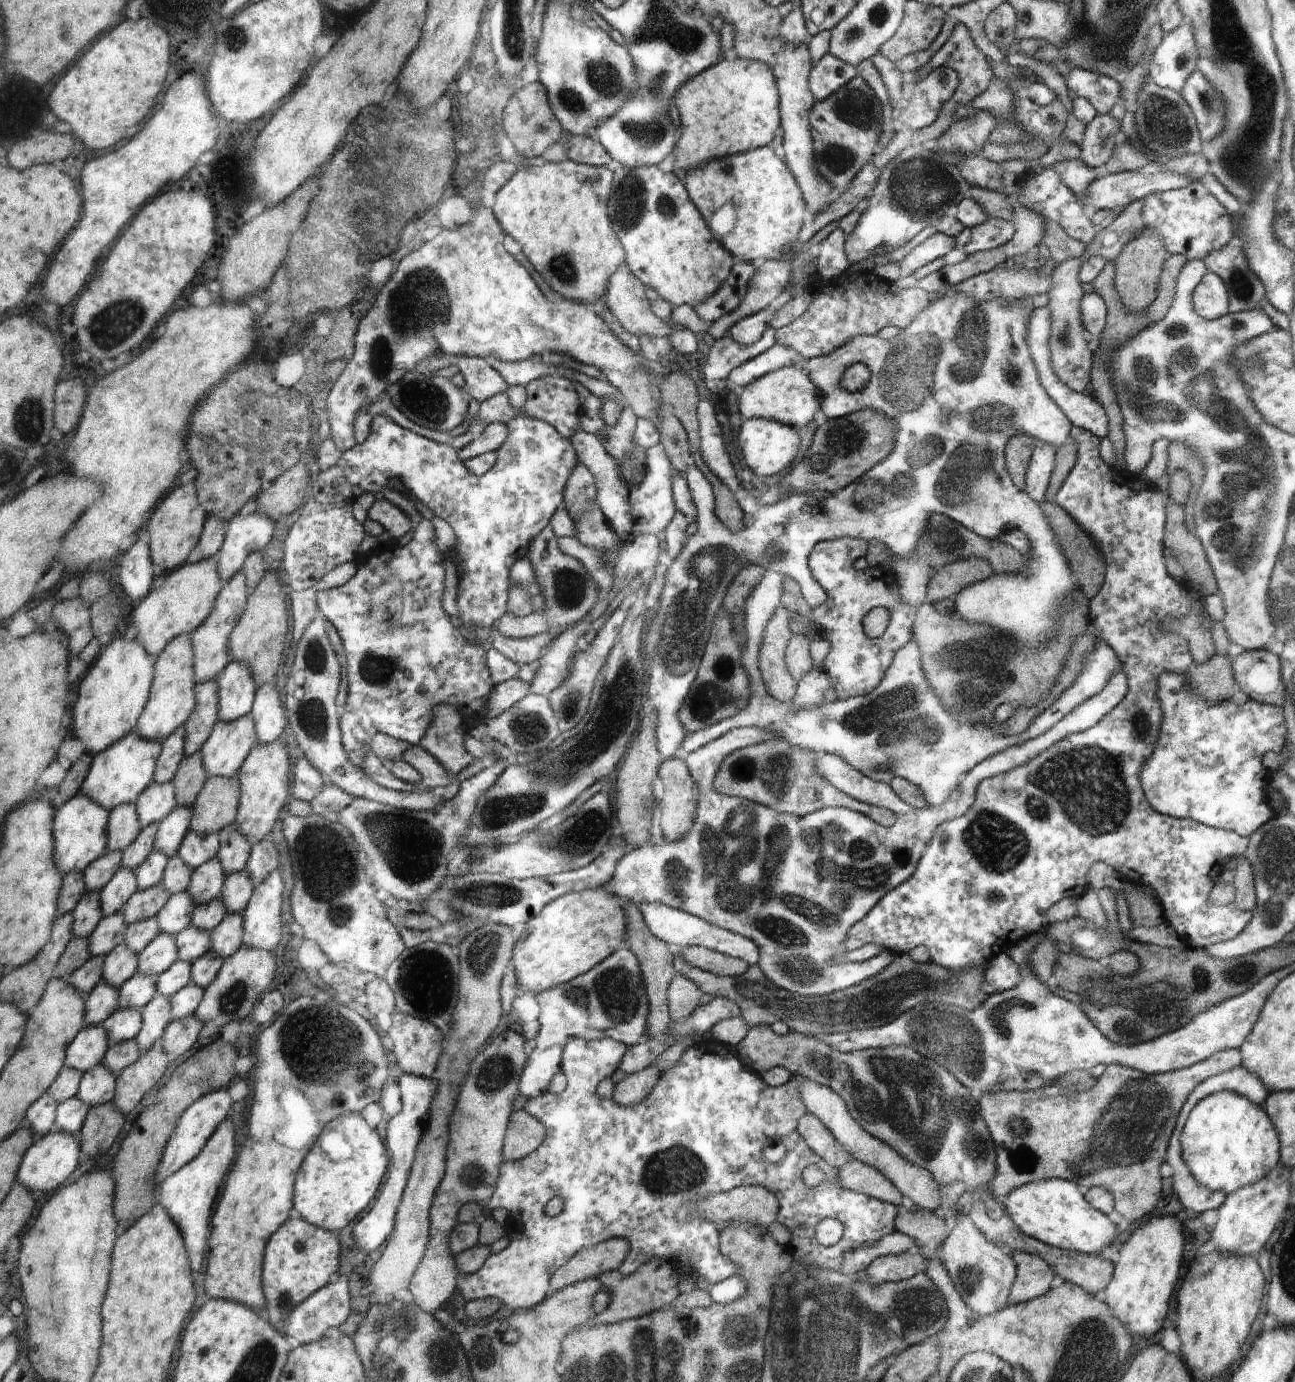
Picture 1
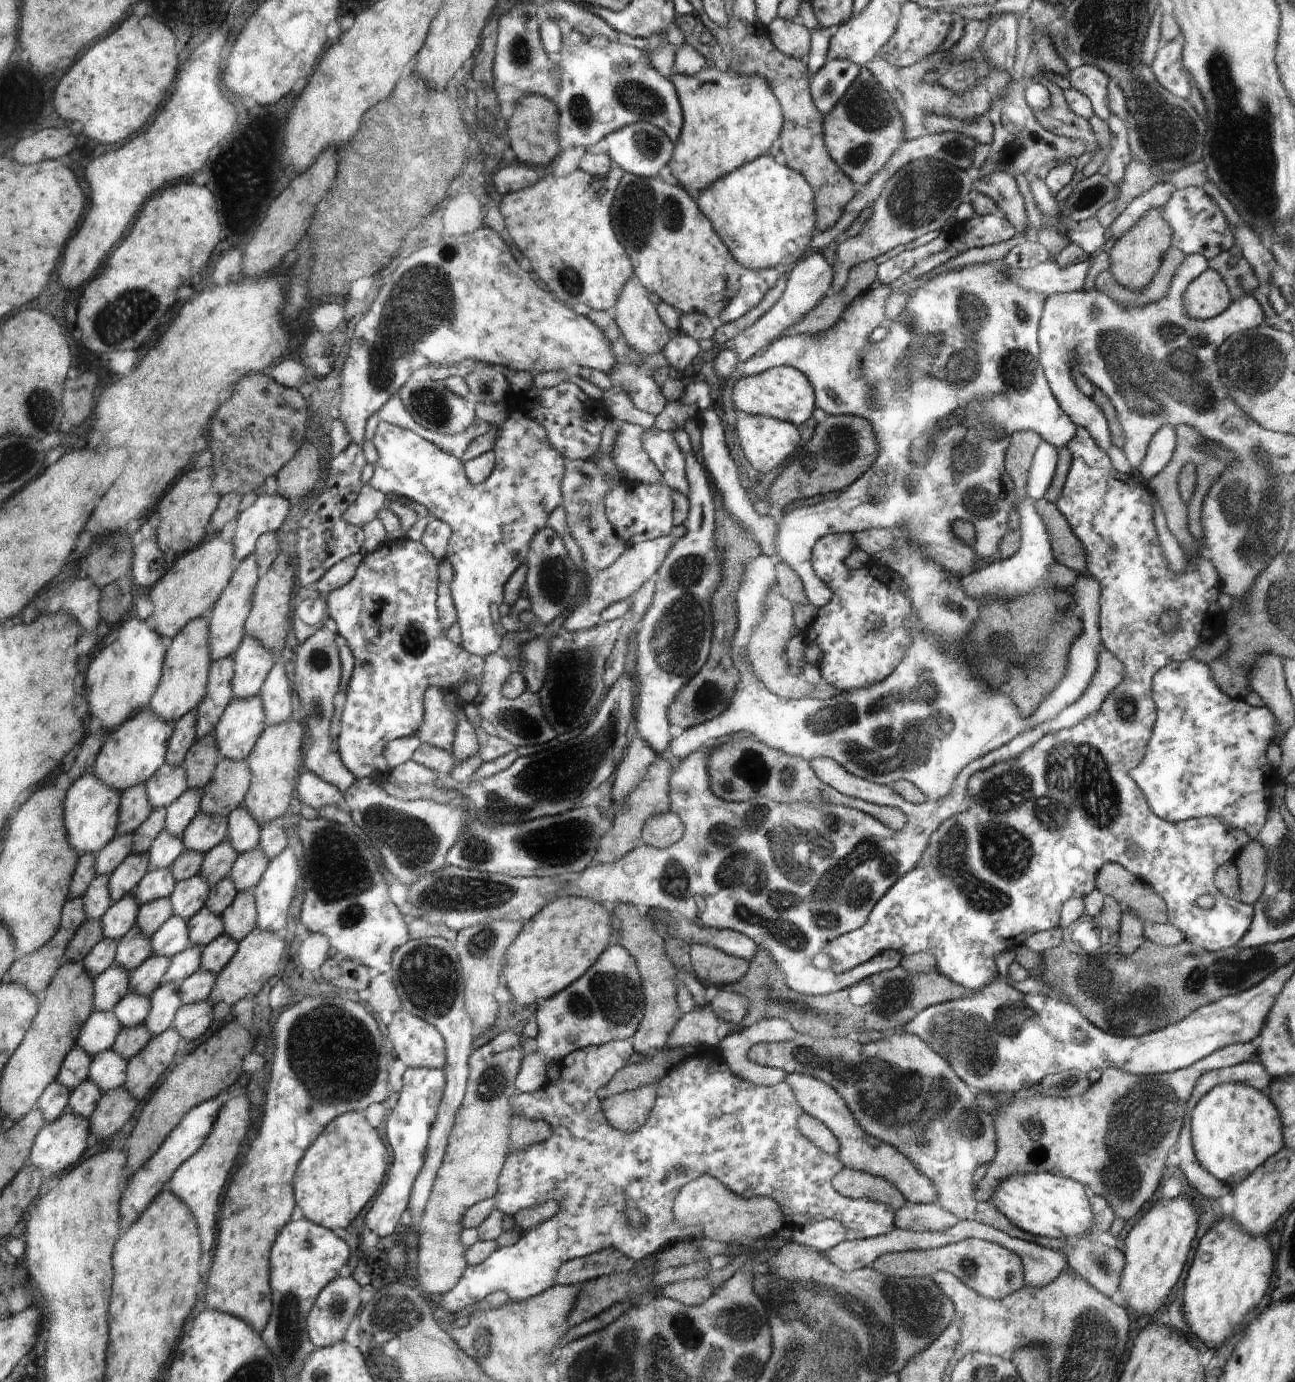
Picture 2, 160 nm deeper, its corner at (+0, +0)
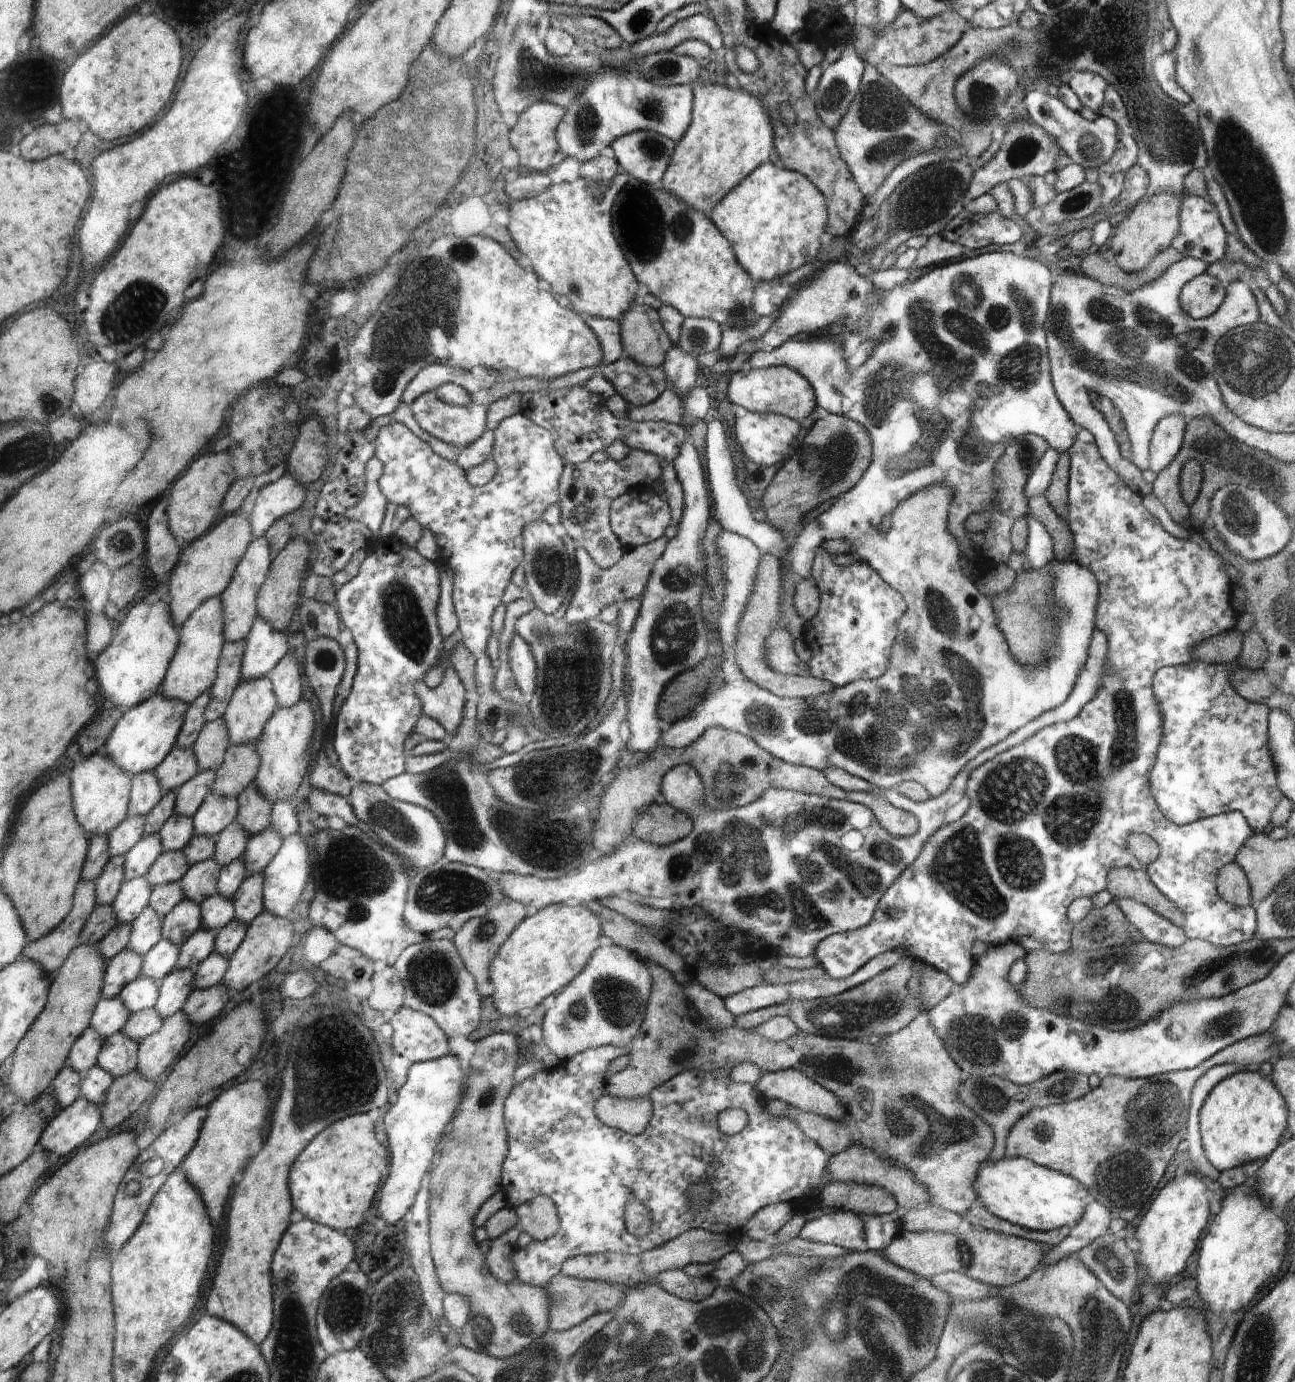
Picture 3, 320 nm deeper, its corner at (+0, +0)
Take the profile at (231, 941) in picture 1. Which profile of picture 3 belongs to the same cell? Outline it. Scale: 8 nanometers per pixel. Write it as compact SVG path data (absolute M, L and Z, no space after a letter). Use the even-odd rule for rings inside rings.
M252 873L234 892L232 899L235 918L240 922L249 925L256 916L264 911L262 882L262 873Z

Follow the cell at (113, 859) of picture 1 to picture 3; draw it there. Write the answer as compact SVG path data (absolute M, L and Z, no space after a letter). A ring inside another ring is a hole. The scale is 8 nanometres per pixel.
M127 816L108 834L110 857L125 855L144 835L146 816Z

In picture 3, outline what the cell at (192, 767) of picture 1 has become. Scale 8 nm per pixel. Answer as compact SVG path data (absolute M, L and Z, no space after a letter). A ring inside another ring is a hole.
M218 717L206 722L192 746L199 772L206 769L217 770L231 743L227 722L224 718Z

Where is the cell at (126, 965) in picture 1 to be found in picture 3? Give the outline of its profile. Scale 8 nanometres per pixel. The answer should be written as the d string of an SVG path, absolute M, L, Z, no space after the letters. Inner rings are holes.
M146 907L136 920L131 922L126 950L136 952L138 956L146 955L146 952L161 940L164 917L165 915L158 914L152 907Z

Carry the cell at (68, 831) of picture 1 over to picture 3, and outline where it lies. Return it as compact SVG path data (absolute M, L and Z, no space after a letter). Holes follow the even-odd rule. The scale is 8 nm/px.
M103 751L92 753L88 758L76 766L74 770L74 798L78 806L78 818L82 818L82 826L86 826L87 833L103 834L118 826L129 812L131 800L132 776L122 770Z

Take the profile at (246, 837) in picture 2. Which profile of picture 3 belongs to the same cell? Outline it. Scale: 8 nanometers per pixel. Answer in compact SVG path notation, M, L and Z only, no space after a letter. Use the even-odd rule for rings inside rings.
M250 784L237 798L240 810L236 820L249 832L250 836L266 832L270 827L273 804L264 800L264 796L254 784Z

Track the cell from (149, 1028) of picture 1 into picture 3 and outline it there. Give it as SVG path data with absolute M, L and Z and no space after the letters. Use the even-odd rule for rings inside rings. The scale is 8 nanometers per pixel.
M175 969L159 982L158 999L154 1010L162 1020L172 1017L172 1014L184 1009L184 1002L194 989L194 974L196 969Z

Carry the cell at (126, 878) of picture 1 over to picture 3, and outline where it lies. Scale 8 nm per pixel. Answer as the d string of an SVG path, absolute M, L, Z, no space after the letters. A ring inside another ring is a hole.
M153 832L143 837L125 854L123 882L145 876L163 851L161 834Z

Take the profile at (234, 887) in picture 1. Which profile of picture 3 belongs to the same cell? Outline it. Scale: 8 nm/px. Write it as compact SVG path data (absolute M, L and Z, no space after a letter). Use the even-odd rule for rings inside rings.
M272 829L252 835L246 845L244 854L247 872L262 873L264 868L272 862L272 858L282 846L282 838Z

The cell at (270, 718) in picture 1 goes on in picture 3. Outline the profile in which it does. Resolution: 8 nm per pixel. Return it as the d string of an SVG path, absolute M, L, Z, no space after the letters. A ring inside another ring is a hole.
M294 651L286 652L286 656L268 672L268 680L273 684L274 696L279 707L292 706L302 696L302 665Z

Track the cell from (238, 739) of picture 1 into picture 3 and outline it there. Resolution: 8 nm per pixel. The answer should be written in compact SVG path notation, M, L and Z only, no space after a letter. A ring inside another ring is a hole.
M267 677L241 680L222 716L227 722L231 742L254 744L279 708L273 684Z

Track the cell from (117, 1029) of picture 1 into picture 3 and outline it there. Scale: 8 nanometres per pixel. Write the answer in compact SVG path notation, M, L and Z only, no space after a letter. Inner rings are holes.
M138 978L120 992L118 998L130 1014L153 1008L158 999L159 982L152 978Z

